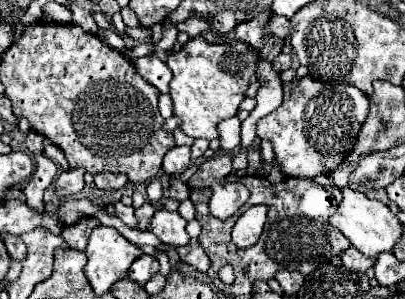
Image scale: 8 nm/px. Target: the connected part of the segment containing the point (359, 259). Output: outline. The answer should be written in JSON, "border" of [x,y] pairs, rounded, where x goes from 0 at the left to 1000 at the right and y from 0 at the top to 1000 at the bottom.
{"border":[[[859,829],[844,849],[844,876],[859,903],[869,910],[909,910],[923,890],[923,870],[914,870],[909,856],[899,856],[894,843],[884,843],[879,829]]]}

